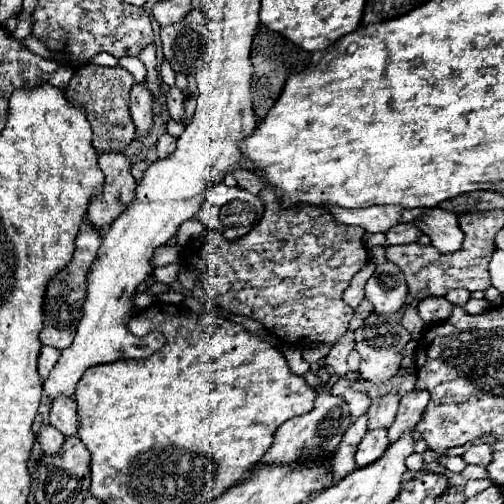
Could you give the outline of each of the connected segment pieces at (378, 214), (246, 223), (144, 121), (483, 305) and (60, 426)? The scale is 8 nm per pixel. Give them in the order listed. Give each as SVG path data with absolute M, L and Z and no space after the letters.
M330 207L330 213L338 223L360 225L368 233L386 233L390 227L400 223L402 207L368 207L368 209L342 209Z
M216 183L208 189L208 197L200 205L196 219L204 223L204 227L220 233L226 241L240 239L260 221L264 203L256 203L256 197L240 187L226 187L224 183Z
M146 79L134 83L130 91L130 113L136 125L136 137L146 135L152 127L152 101L154 101L154 95Z
M470 299L466 305L464 305L464 309L468 311L468 313L472 313L472 315L477 315L487 311L490 308L490 303L486 301L486 299Z
M60 395L60 399L54 399L50 403L50 423L58 431L62 431L66 437L74 435L78 431L78 417L76 417L74 399L68 399L66 395Z

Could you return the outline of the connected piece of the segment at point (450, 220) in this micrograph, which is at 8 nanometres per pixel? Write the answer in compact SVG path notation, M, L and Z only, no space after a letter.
M434 207L426 215L418 217L416 223L432 239L432 245L440 253L460 251L460 247L464 243L464 233L460 231L458 217L452 215L452 211Z

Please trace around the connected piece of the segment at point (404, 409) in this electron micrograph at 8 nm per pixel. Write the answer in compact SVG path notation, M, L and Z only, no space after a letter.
M408 391L402 399L400 399L400 407L396 413L396 419L392 423L392 427L388 429L388 437L390 441L396 441L404 431L412 431L416 427L416 423L420 421L426 405L428 405L428 391Z

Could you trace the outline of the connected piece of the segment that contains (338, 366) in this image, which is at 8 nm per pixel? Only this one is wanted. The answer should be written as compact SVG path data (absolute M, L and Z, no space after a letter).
M348 331L338 343L332 345L330 353L326 355L326 363L334 367L338 377L346 377L348 375L348 355L354 349L354 333Z

